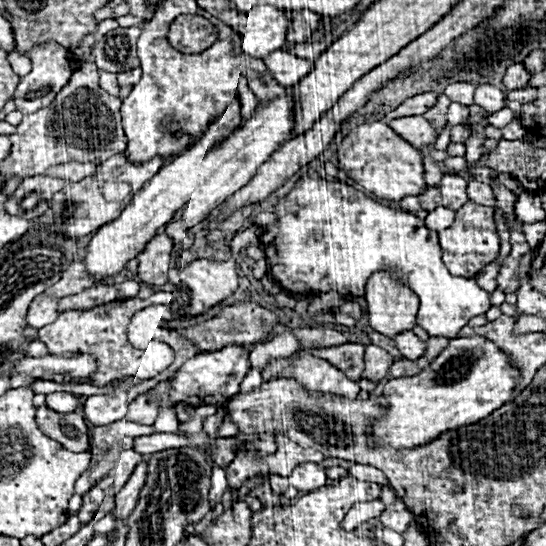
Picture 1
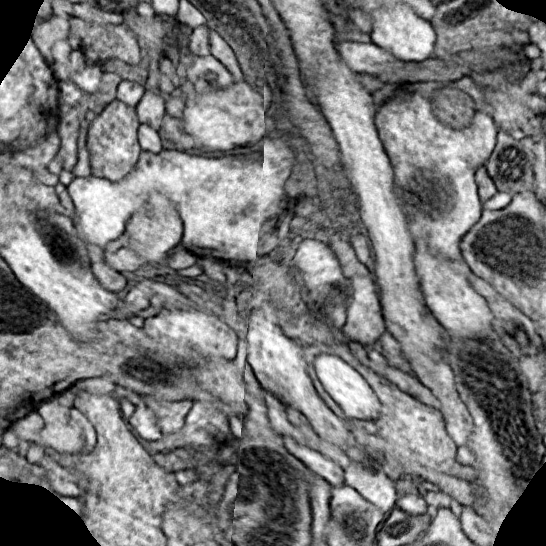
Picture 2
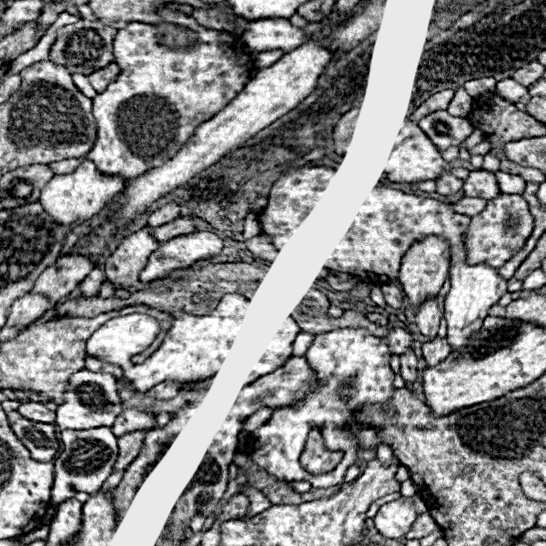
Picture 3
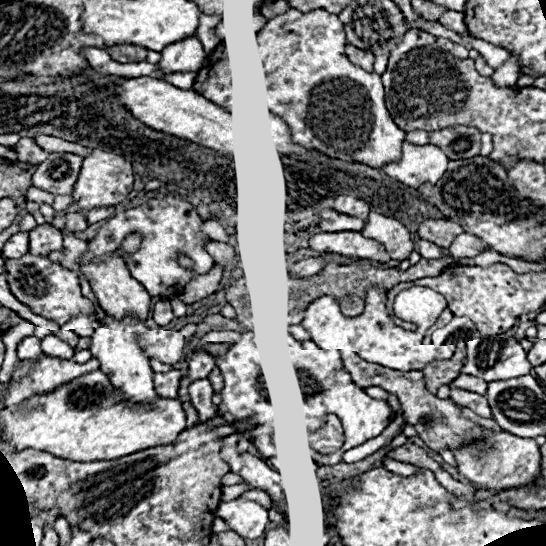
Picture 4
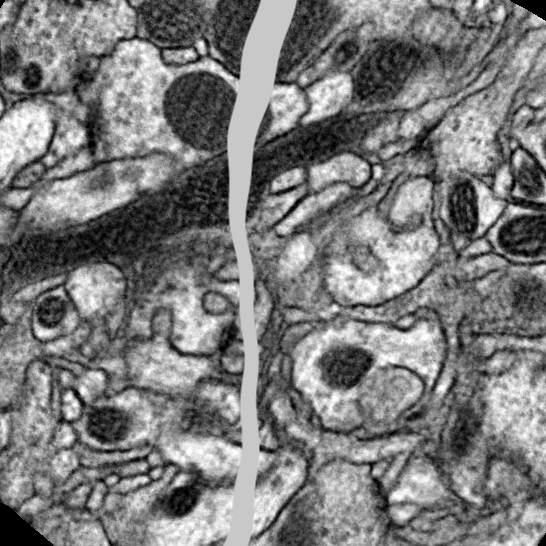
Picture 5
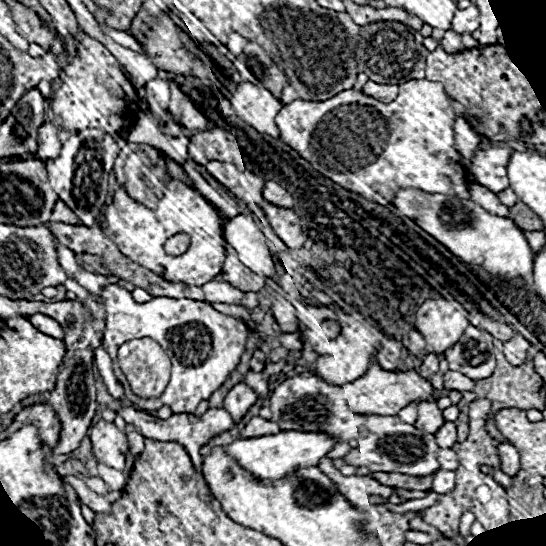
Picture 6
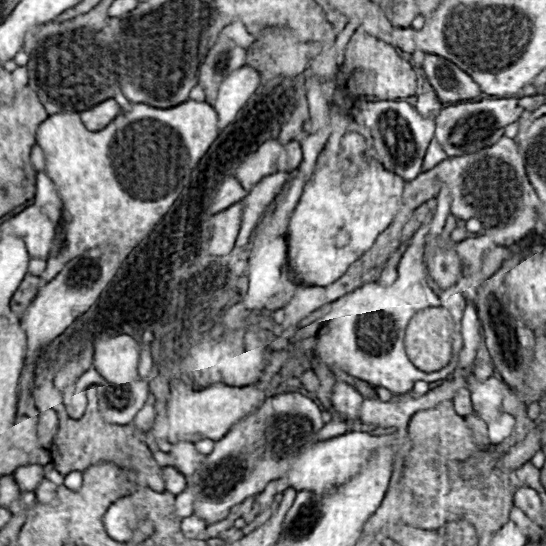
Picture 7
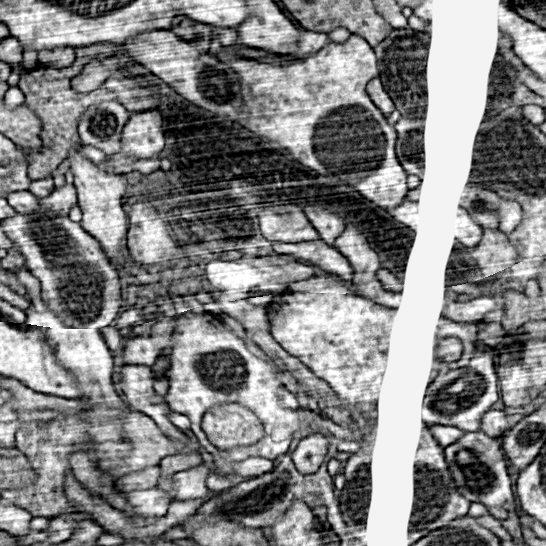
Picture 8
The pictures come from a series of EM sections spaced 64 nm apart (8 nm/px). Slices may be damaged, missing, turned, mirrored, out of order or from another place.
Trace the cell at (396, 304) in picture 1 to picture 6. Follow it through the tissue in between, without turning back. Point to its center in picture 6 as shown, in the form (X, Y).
(374, 392)

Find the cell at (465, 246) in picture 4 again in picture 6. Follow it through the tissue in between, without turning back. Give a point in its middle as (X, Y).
(157, 92)

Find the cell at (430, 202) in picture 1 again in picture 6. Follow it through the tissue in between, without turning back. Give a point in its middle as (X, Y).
(429, 367)

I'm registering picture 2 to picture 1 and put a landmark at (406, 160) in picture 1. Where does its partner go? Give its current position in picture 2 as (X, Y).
(202, 103)

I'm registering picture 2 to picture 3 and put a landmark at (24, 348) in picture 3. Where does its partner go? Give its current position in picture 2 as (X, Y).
(436, 437)

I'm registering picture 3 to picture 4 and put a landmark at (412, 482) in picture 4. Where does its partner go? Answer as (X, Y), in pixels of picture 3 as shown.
(241, 532)

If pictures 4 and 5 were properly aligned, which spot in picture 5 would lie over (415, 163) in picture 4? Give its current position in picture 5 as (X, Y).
(321, 97)

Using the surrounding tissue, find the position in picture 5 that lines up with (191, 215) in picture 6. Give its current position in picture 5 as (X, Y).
(358, 234)

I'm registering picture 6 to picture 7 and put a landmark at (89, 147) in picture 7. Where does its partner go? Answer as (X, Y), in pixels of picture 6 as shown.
(401, 111)

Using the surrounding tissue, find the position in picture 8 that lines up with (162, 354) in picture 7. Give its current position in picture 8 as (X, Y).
(154, 184)

